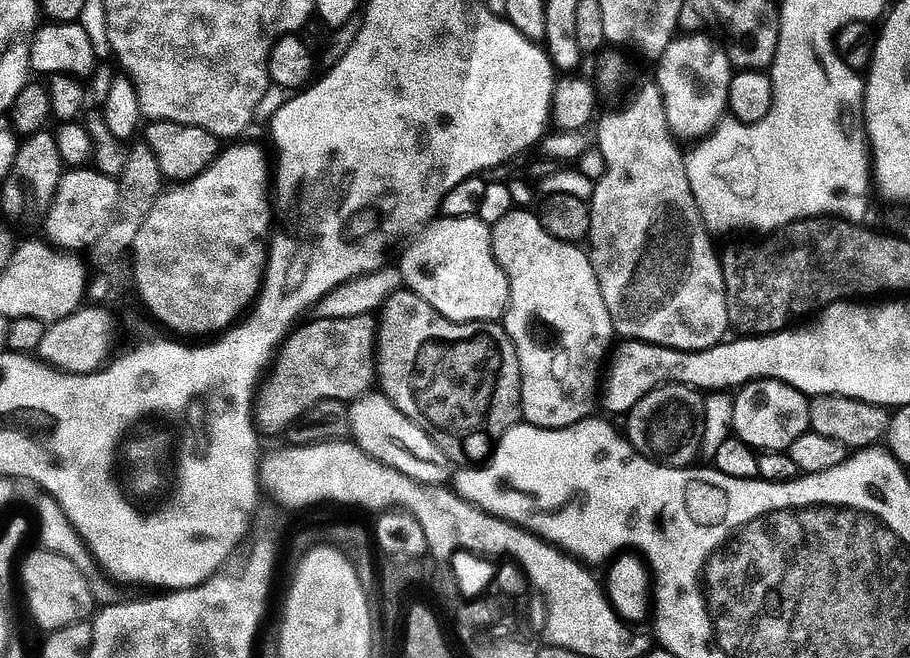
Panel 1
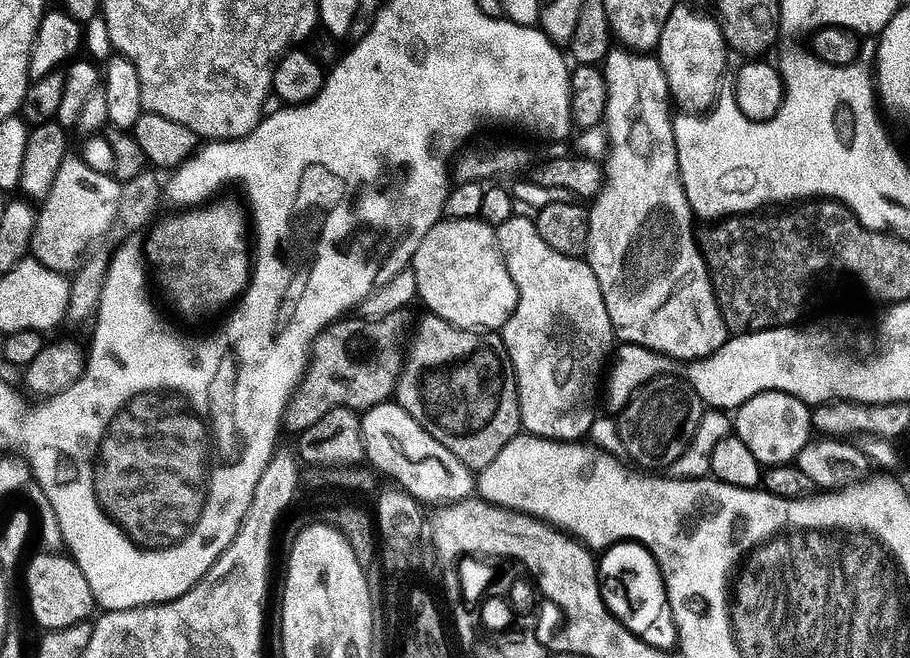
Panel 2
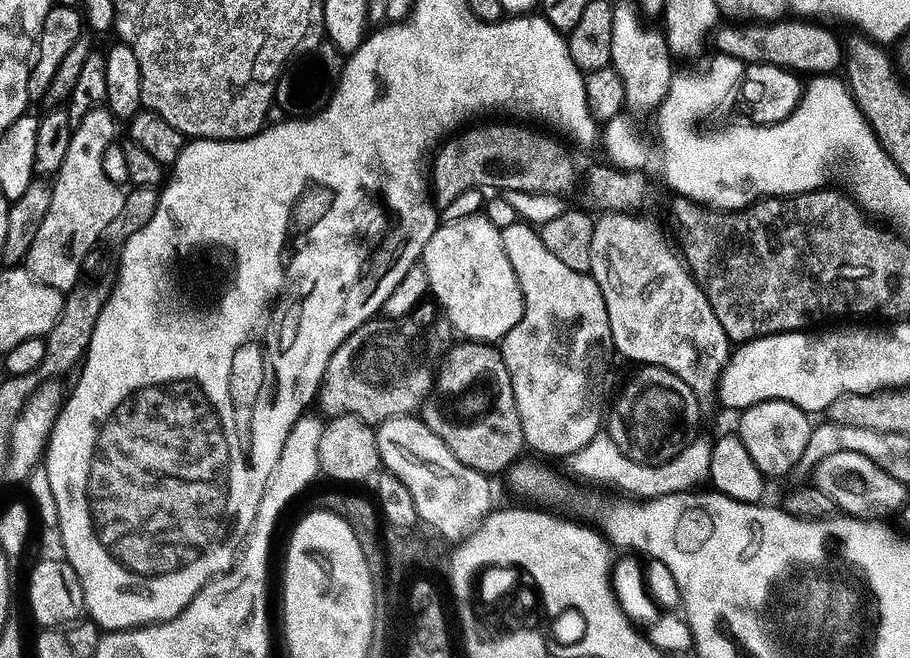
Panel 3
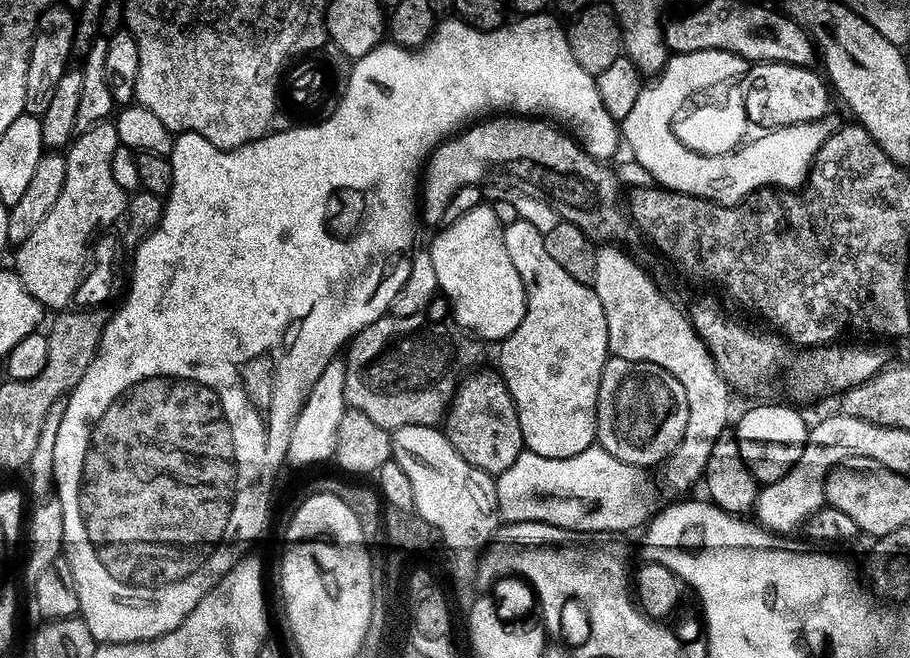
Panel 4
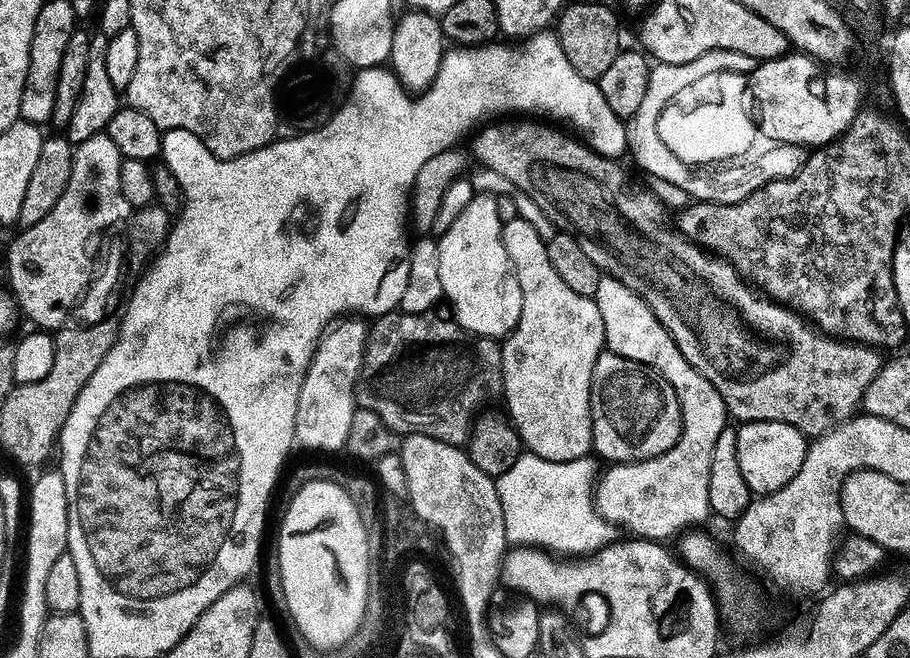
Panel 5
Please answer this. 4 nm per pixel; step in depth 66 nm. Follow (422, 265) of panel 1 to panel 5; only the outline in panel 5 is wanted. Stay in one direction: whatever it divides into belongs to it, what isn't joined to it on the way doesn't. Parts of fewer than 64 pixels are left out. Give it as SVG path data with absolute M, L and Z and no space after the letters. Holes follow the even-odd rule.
M476 194L454 226L438 240L438 267L442 276L444 300L452 303L451 311L458 318L463 331L475 337L507 338L522 318L522 286L510 262L510 254L506 254L505 225L498 218L496 199L495 195Z

